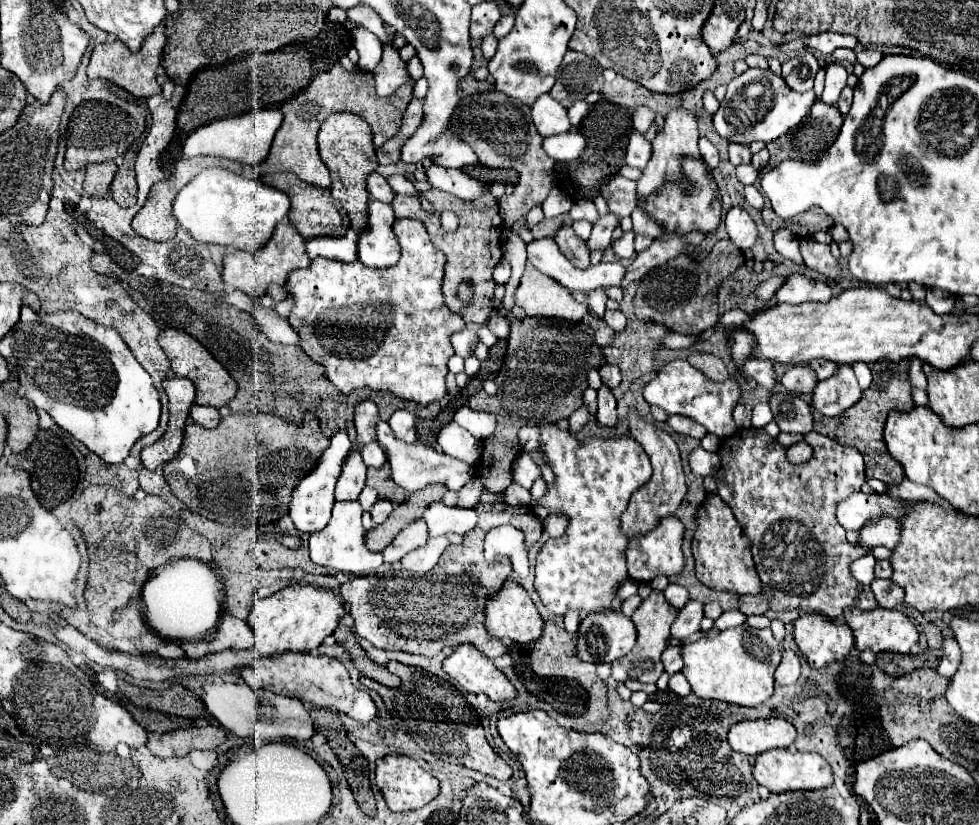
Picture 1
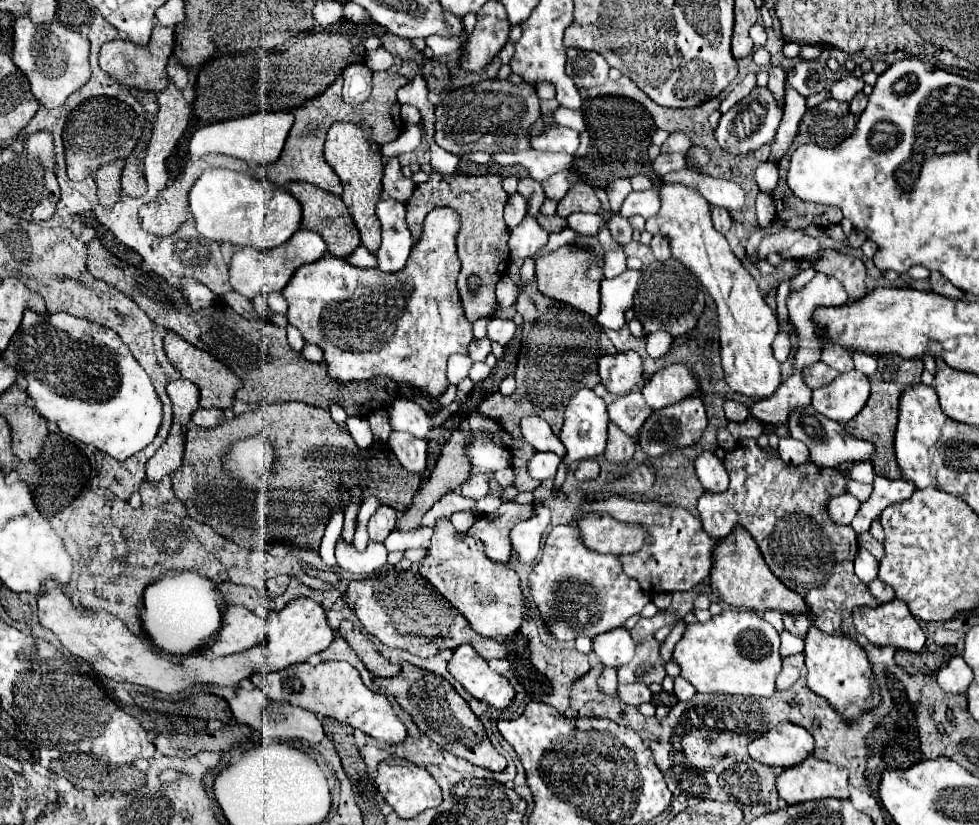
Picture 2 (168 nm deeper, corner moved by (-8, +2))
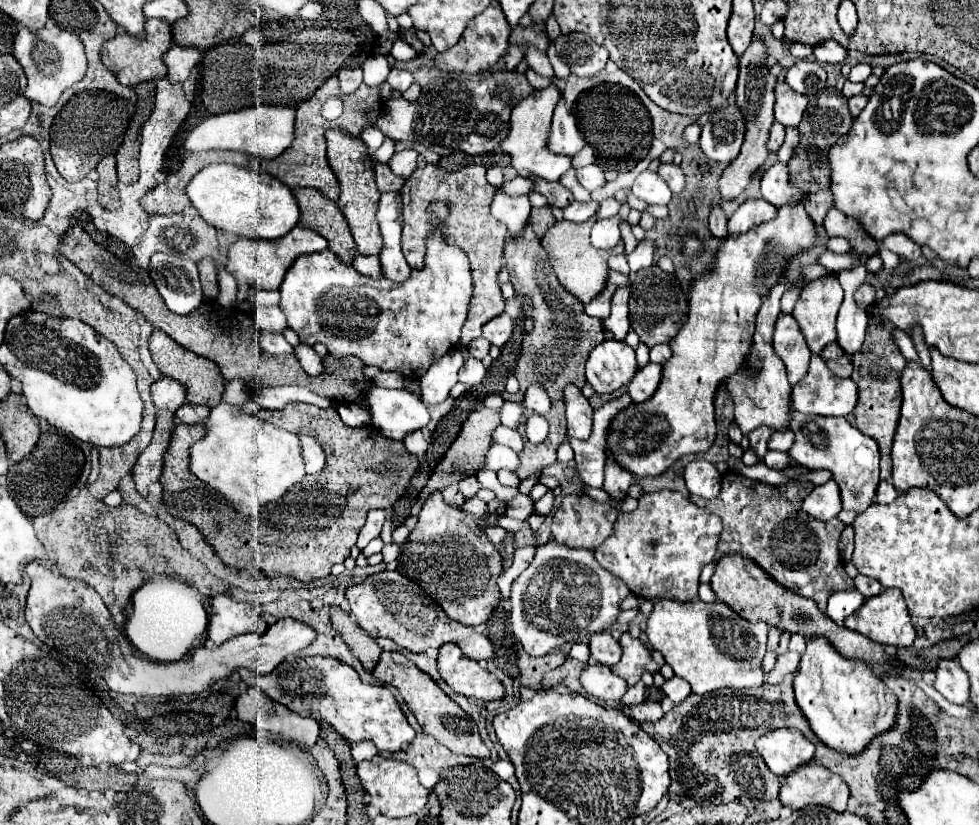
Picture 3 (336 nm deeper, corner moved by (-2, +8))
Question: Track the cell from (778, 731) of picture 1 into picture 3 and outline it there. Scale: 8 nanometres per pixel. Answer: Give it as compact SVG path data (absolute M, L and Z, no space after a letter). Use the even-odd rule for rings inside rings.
M774 729L762 735L756 751L776 775L788 775L814 757L814 745L798 729Z

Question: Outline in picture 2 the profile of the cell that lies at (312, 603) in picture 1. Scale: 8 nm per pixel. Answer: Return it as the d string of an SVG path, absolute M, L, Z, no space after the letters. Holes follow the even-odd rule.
M48 579L44 591L38 597L38 619L40 625L50 629L58 641L76 657L88 661L98 673L118 683L132 683L142 685L158 693L176 695L188 687L196 685L224 685L232 687L238 681L250 677L252 673L272 673L286 669L294 663L304 663L308 657L324 651L330 647L334 639L334 631L330 629L322 605L314 603L312 599L296 599L290 601L276 617L266 617L266 641L244 651L232 653L226 657L206 657L202 653L184 655L180 663L170 659L168 655L160 655L152 649L150 641L136 637L128 631L128 627L110 613L92 611L92 609L78 609L74 603L64 595L62 587Z

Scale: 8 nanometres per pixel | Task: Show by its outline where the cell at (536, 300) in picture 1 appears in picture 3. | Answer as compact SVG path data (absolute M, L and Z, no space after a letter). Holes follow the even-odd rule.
M592 219L584 221L584 223L572 223L572 221L562 221L556 223L554 227L550 227L546 231L546 235L542 237L542 247L548 253L548 263L554 271L554 275L558 277L560 285L572 293L578 301L582 301L584 305L588 305L604 287L606 283L606 273L608 273L608 257L612 253L622 253L624 245L620 243L616 249L612 251L604 251L604 249L596 249L590 243L590 227L592 227Z

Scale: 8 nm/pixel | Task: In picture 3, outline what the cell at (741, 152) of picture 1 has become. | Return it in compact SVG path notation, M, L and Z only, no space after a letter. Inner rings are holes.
M774 123L770 129L770 137L766 141L766 149L770 151L770 157L774 157L774 153L782 145L782 141L784 141L784 127L780 123Z

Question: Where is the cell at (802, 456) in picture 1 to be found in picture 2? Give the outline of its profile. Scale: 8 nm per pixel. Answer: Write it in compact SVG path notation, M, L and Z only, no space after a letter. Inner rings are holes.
M782 437L780 439L780 447L778 447L780 457L788 463L788 465L802 465L808 463L808 447L792 437Z

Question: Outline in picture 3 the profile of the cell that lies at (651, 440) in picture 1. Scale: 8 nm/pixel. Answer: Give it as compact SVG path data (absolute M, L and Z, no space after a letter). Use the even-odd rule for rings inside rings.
M566 495L562 505L554 513L552 537L560 545L584 547L596 551L614 533L614 521L616 521L616 509L612 509L610 505L604 505L588 495Z

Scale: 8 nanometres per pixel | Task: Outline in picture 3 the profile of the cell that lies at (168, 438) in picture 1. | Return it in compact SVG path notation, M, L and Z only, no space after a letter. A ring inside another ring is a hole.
M148 445L134 469L132 469L132 477L134 477L134 483L136 483L136 489L140 495L148 495L148 485L158 481L160 473L162 473L162 467L164 467L164 453L168 451L168 445Z

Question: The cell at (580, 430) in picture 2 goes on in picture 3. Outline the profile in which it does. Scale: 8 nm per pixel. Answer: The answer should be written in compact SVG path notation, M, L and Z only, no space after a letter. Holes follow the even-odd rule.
M566 385L564 389L564 405L566 405L566 421L568 421L568 437L576 437L586 441L592 435L592 405L584 397L582 389L576 385Z

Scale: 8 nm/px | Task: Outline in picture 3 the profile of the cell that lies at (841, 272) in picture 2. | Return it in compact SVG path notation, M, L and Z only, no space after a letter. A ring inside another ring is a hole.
M870 283L860 285L858 291L854 293L854 301L856 301L856 305L862 307L862 309L866 309L868 305L872 305L874 299L876 299L876 289L874 289Z

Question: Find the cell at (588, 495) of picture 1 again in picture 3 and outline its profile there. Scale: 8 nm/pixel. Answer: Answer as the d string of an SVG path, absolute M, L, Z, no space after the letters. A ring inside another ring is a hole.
M550 539L536 547L534 561L512 583L510 627L524 649L542 657L564 643L606 631L620 615L620 603L630 595L622 579L598 565L588 549L572 549Z

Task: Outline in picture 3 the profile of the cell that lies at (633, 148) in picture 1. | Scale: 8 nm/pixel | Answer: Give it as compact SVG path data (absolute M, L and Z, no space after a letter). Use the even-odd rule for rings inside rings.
M660 163L660 167L658 167L656 173L668 183L668 187L672 189L674 195L678 195L684 189L684 185L686 185L682 169L678 165L674 165L674 163Z

